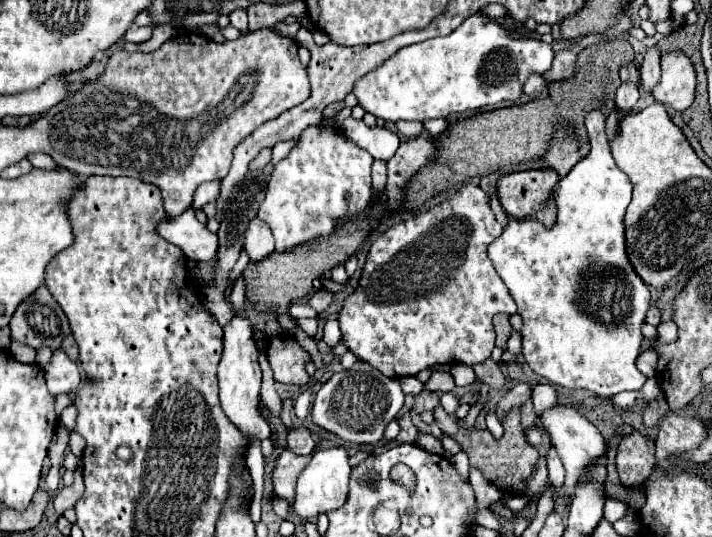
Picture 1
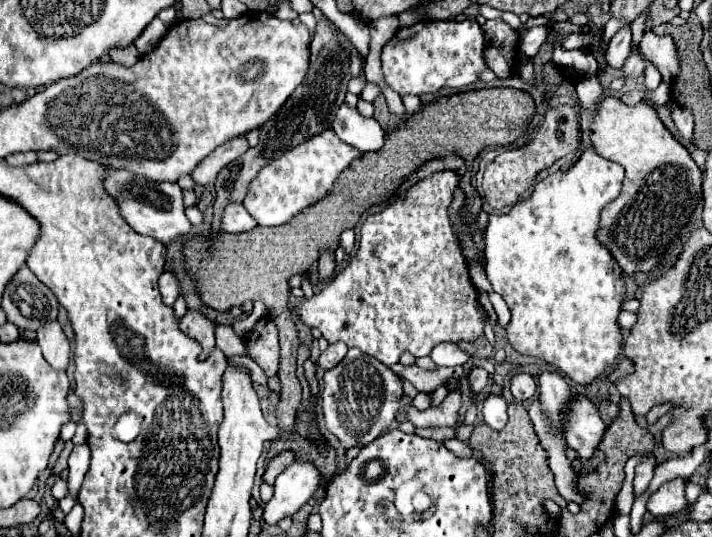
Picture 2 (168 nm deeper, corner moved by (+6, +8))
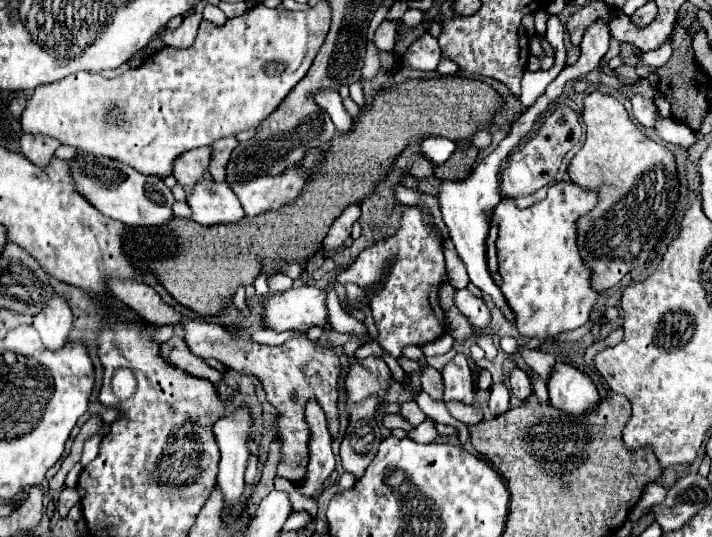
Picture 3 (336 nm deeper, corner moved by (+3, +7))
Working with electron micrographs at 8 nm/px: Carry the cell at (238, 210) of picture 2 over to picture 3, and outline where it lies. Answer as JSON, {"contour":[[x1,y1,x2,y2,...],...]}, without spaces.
{"contour":[[202,180,186,196,186,204,192,210,192,220,202,226,244,218,244,210,240,208,236,194,224,182]]}

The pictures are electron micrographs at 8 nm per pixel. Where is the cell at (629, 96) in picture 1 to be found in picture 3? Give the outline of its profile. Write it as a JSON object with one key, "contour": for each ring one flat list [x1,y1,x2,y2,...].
{"contour":[[668,38,658,50,652,50,652,52,644,52,642,56,642,62,646,66,662,66,670,60,672,56,672,38]]}

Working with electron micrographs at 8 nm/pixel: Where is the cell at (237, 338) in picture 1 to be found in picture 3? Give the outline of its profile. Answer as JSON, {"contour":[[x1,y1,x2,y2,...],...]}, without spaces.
{"contour":[[240,408,232,416,216,420,212,430,222,454,218,486,224,492,224,504,232,508,242,502,244,494,244,470,250,456,248,440,252,436,250,414,246,408]]}

